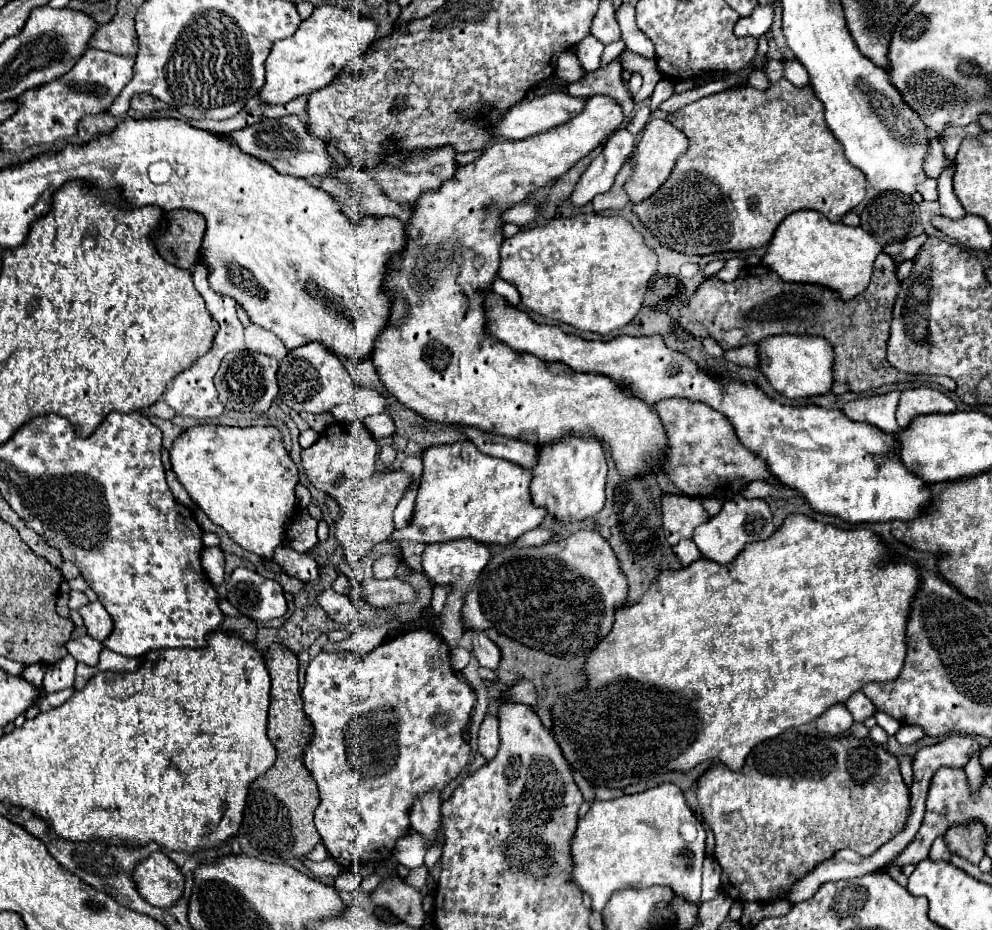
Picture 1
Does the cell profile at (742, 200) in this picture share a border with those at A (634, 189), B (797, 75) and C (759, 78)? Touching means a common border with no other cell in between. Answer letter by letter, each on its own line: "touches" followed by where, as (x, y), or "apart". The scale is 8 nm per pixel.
A: touches (675, 160)
B: touches (795, 84)
C: touches (760, 89)

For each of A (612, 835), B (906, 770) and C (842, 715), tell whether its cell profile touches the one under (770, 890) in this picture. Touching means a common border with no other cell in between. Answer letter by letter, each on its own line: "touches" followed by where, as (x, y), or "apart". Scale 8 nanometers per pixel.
A: touches (700, 817)
B: touches (901, 774)
C: touches (831, 734)

